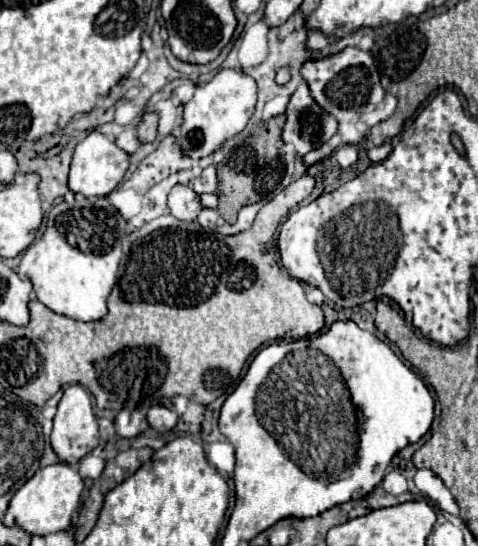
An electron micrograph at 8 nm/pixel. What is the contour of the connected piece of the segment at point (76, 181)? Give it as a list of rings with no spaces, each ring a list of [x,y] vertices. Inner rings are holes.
[[[91,131],[73,153],[71,173],[69,173],[69,189],[73,193],[83,193],[85,197],[105,197],[111,193],[123,179],[129,167],[129,155],[115,145],[113,139],[105,137],[99,131]]]

